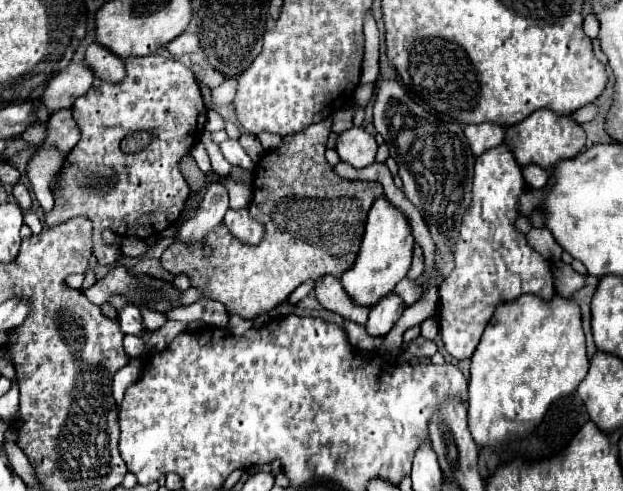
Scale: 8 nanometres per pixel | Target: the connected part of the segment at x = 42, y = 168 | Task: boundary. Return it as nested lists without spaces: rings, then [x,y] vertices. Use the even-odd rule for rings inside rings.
[[[42,146],[36,150],[34,158],[28,164],[28,178],[30,178],[32,190],[44,212],[50,212],[54,208],[54,196],[48,188],[48,182],[50,182],[50,176],[58,168],[62,168],[62,164],[64,160],[56,148],[42,148]]]

